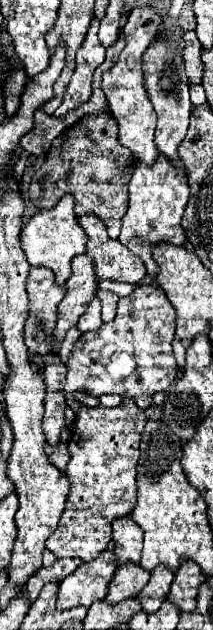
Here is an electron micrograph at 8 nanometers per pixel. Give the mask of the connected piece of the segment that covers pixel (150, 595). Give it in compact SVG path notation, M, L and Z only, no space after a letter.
M164 565L156 567L150 573L150 581L144 585L144 589L136 597L140 601L144 613L154 613L156 609L160 609L160 605L166 601L172 581L174 581L174 571L170 571Z

